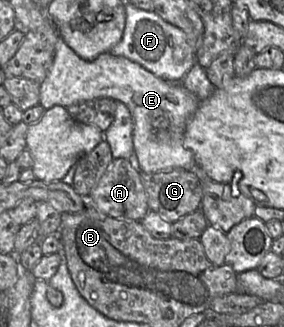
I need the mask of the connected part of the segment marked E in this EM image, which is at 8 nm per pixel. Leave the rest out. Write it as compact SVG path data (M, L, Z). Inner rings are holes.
M59 37L55 45L52 67L44 81L40 83L39 88L39 105L45 110L54 106L68 108L74 104L98 98L110 98L125 104L134 123L134 154L131 159L141 172L156 173L171 168L189 170L197 165L193 152L184 144L184 134L188 122L199 108L201 101L182 84L161 79L138 63L121 56L114 56L111 52L102 53L92 61L84 60Z

